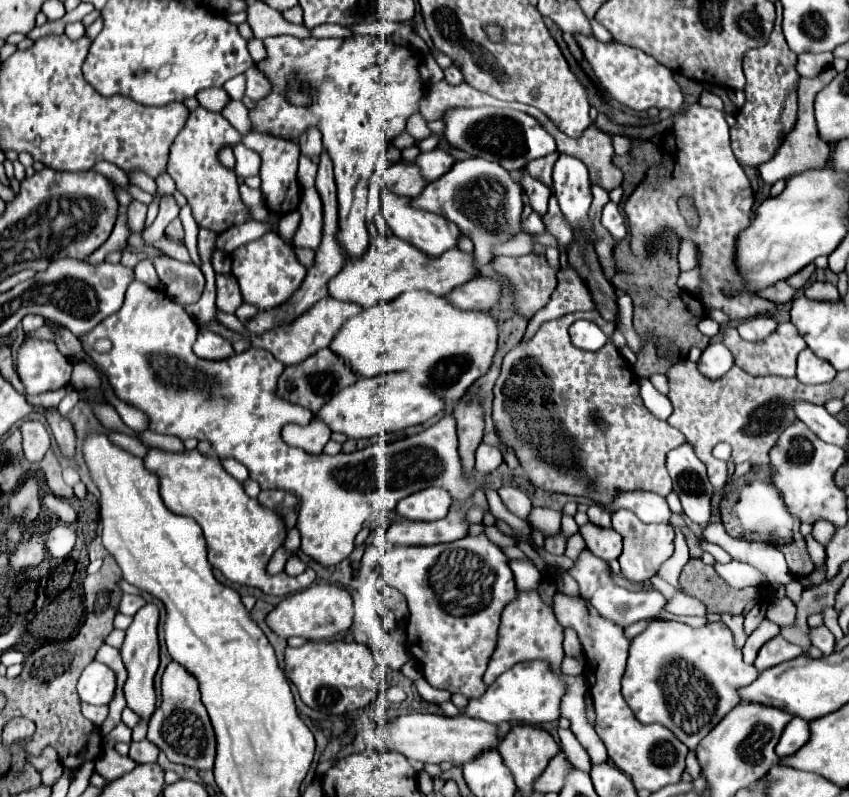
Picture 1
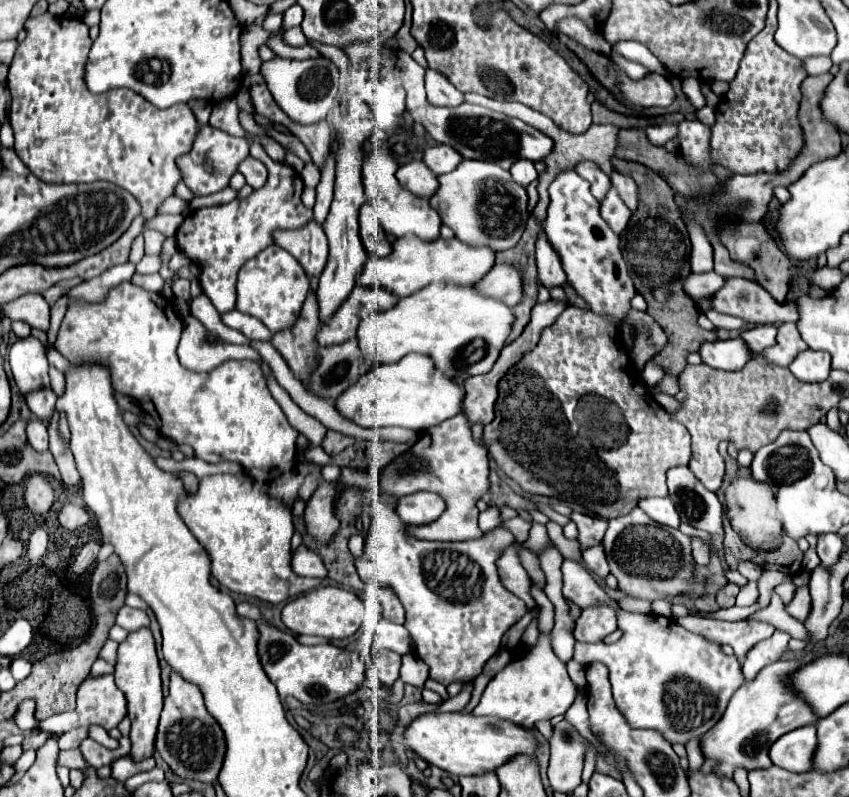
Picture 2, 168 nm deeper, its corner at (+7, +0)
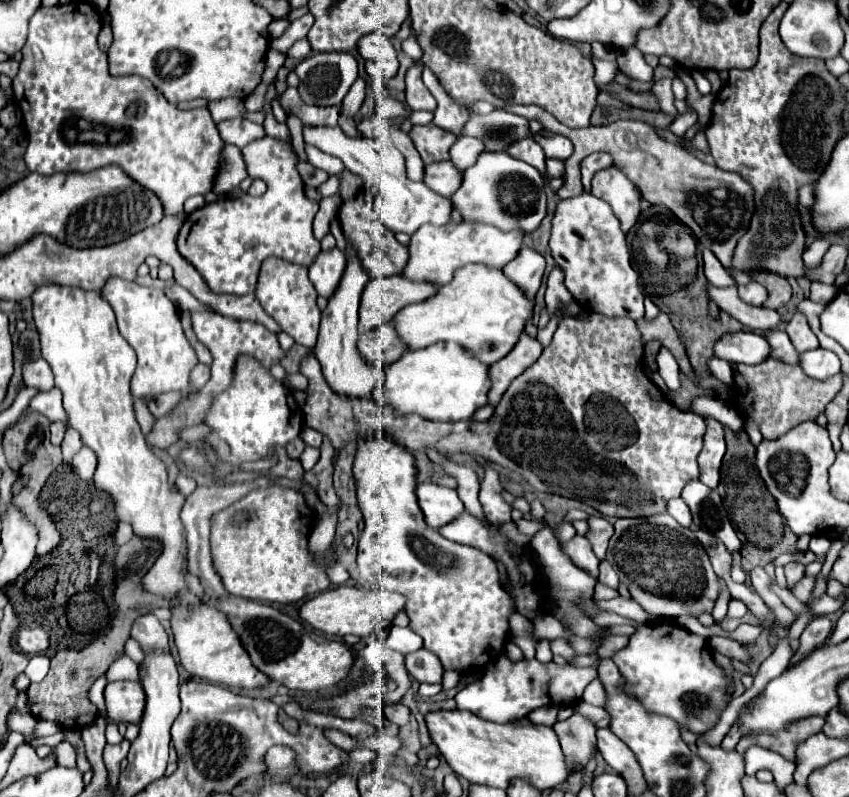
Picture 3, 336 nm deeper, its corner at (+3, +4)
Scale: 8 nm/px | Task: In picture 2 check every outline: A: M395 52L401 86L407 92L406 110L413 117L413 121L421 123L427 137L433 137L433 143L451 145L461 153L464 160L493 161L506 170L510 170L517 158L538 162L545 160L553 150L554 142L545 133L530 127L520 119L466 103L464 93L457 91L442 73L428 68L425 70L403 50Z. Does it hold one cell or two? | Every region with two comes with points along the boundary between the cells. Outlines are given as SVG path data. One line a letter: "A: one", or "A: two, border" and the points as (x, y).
A: two, border (425, 70), (423, 85), (426, 98), (431, 103), (438, 106), (456, 106), (464, 102)

